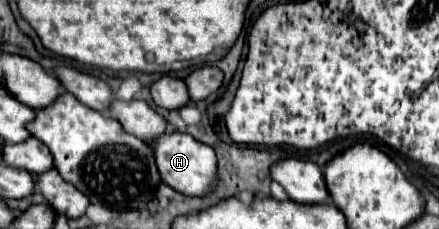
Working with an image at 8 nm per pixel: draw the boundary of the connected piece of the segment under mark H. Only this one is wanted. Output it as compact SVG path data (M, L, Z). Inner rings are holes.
M165 131L163 135L155 137L153 143L149 143L155 163L161 175L161 181L173 187L175 191L183 195L207 195L213 185L217 183L217 157L213 149L197 139L193 139L189 133L179 131Z

